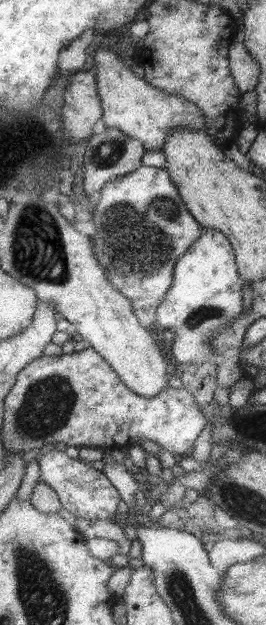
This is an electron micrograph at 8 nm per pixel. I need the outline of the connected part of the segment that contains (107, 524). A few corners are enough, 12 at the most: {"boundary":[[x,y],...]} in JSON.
{"boundary":[[76,518],[78,532],[86,539],[118,542],[128,555],[132,540],[121,520]]}

